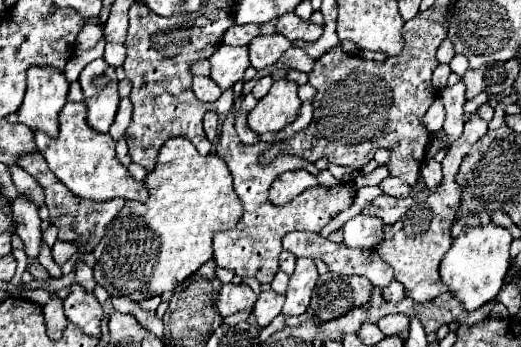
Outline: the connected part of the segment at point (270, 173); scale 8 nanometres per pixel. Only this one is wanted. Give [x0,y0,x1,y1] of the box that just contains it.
[214,109,352,283]

